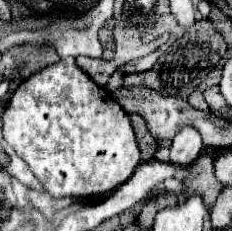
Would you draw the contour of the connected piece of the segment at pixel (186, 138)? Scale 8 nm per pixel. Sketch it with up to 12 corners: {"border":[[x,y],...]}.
{"border":[[184,127],[172,139],[170,163],[186,167],[200,155],[200,133]]}

